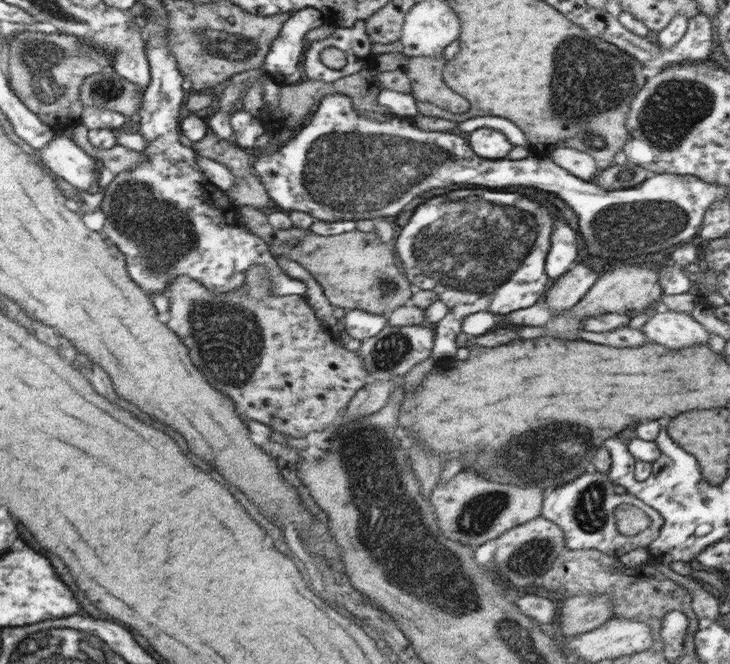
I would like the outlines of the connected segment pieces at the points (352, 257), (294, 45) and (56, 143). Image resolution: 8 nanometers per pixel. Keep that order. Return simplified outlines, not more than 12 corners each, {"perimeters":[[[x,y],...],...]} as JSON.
{"perimeters":[[[241,207],[273,256],[310,272],[334,308],[386,316],[415,291],[374,232],[278,230]],[[294,11],[270,46],[262,70],[279,85],[300,82],[306,33],[324,23]],[[57,133],[37,154],[78,191],[99,186],[96,159]]]}

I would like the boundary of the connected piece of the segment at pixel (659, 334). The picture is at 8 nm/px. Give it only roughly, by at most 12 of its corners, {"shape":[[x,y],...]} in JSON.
{"shape":[[661,308],[644,324],[648,340],[668,348],[706,342],[690,310]]}

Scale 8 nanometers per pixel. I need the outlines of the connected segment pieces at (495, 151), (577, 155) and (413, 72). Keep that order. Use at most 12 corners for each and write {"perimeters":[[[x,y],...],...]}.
{"perimeters":[[[478,128],[465,136],[474,152],[504,159],[514,148],[502,132]],[[575,148],[548,154],[560,168],[584,181],[600,171],[592,155]],[[444,54],[410,57],[416,100],[462,114],[470,104],[443,81]]]}

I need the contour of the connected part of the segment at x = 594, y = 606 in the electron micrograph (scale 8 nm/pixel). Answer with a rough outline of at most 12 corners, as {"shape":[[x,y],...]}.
{"shape":[[584,593],[561,601],[564,636],[614,617],[612,597]]}

